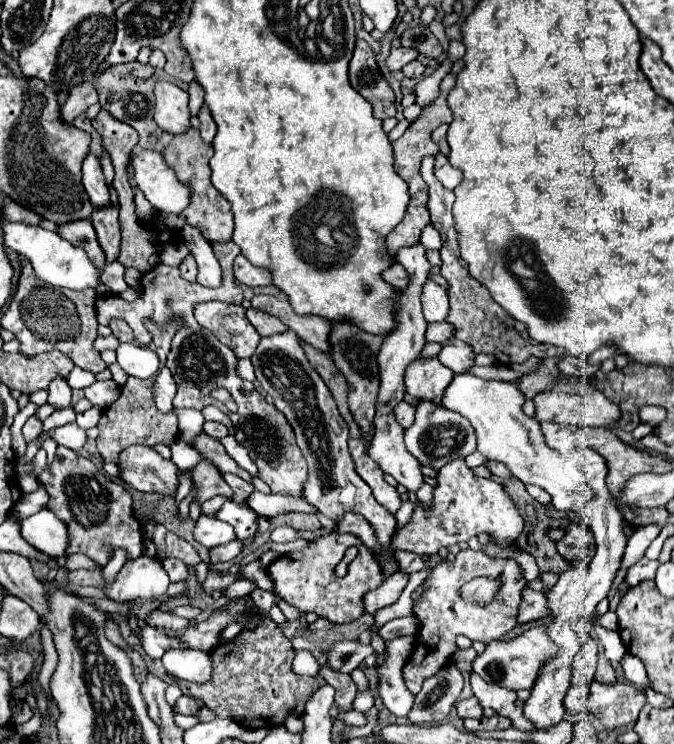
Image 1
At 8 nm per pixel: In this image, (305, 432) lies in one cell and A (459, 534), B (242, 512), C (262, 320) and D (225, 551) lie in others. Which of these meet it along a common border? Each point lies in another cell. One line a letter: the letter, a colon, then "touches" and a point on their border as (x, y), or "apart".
A: touches (389, 544)
B: apart
C: touches (275, 333)
D: apart

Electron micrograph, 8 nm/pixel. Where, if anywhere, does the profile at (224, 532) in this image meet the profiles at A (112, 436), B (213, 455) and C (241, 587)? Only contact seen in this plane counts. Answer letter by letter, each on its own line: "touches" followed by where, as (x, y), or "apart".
A: apart
B: apart
C: apart

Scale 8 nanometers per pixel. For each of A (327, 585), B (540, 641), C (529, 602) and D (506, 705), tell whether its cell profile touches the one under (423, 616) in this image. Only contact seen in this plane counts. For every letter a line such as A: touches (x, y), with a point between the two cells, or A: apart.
A: apart
B: touches (494, 640)
C: touches (520, 593)
D: apart

